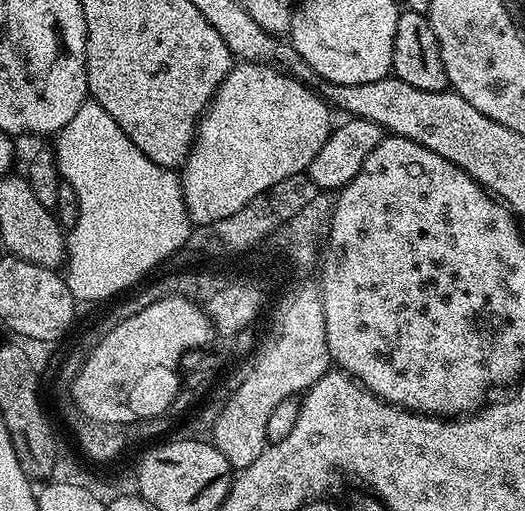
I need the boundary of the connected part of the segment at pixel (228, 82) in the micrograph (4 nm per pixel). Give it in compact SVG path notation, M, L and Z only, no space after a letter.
M238 62L227 73L201 116L193 148L179 171L190 220L197 225L220 221L237 213L252 198L259 197L279 181L292 174L308 172L315 153L323 149L323 141L327 141L335 126L329 111L330 104L312 86L300 83L292 75L268 63Z

